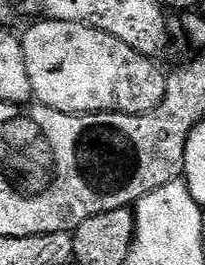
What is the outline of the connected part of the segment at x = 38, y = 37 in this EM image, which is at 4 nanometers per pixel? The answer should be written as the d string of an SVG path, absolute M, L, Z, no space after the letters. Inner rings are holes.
M41 19L30 23L20 41L23 57L27 57L33 98L42 108L72 115L99 111L142 115L165 100L166 72L161 72L150 56L131 49L119 37L71 21Z

